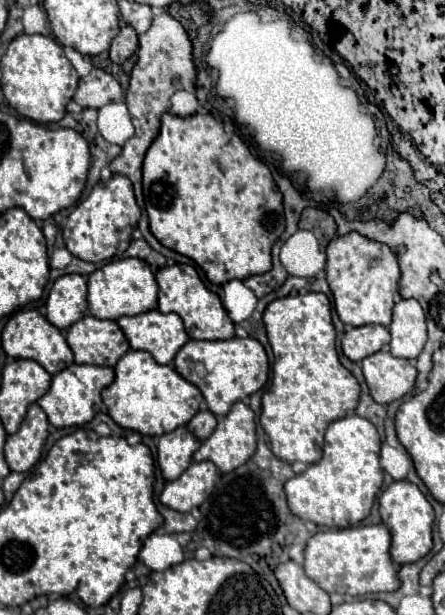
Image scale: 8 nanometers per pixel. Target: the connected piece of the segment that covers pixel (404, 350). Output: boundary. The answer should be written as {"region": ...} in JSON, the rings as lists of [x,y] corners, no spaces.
{"region":[[[402,299],[394,305],[390,323],[390,353],[404,359],[416,359],[426,343],[426,319],[416,299]]]}

